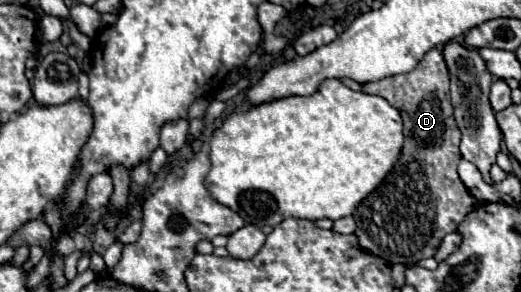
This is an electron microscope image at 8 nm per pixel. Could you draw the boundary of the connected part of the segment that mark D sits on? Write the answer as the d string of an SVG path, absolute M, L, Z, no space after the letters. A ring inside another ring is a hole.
M432 48L416 66L416 70L400 76L382 78L378 82L362 84L362 92L366 94L378 94L386 98L394 108L400 110L404 120L404 146L402 154L396 160L394 168L388 172L388 176L382 180L382 184L370 192L354 210L358 242L364 250L380 256L388 264L402 264L402 266L414 266L422 258L430 258L436 254L442 238L456 230L456 226L466 218L468 212L472 212L478 206L478 200L470 194L470 190L460 180L456 166L460 162L460 130L454 120L454 110L450 104L450 90L448 90L450 78L448 68L442 56L440 48Z

